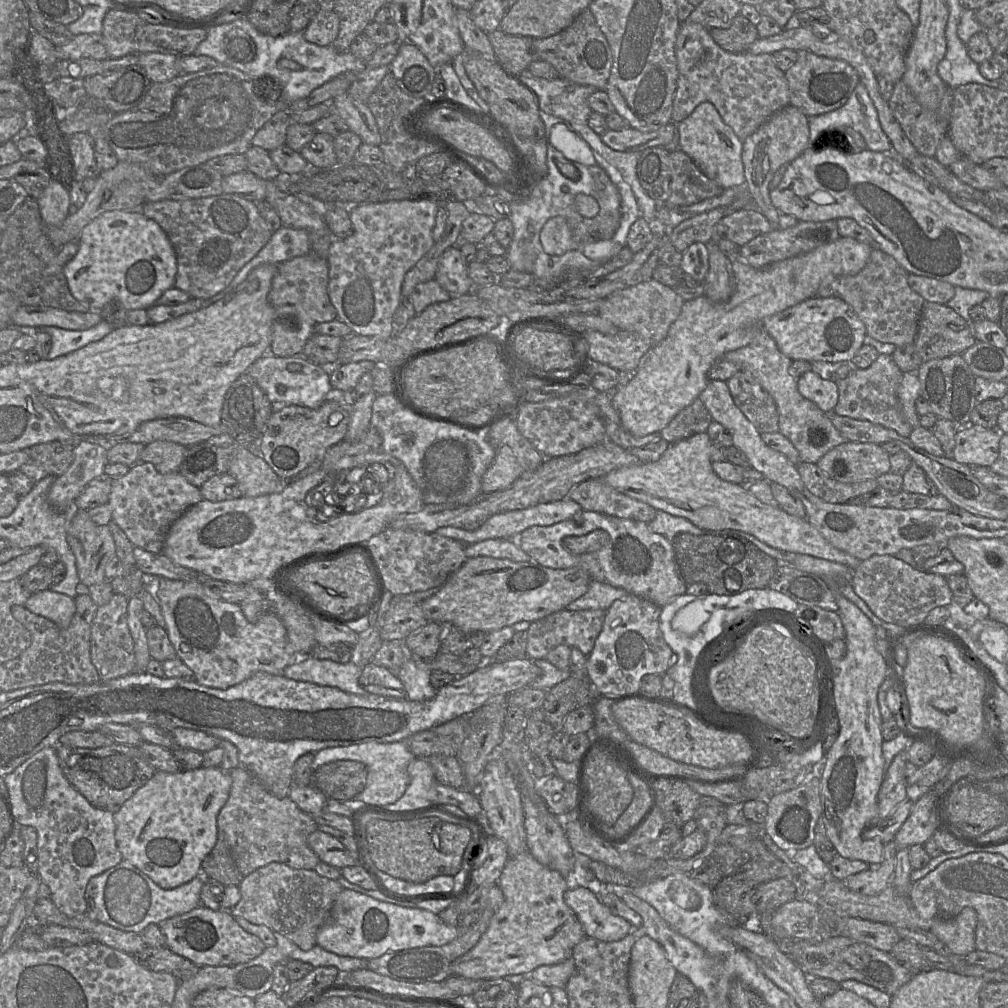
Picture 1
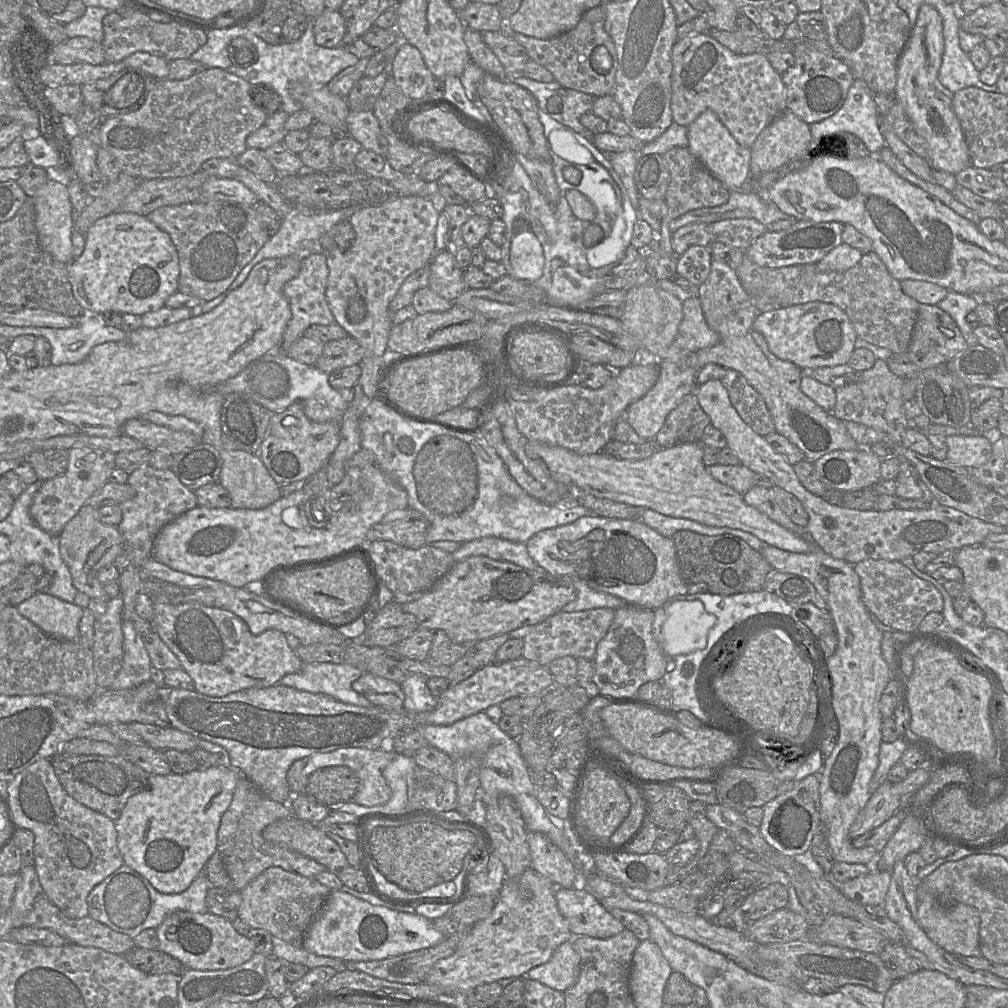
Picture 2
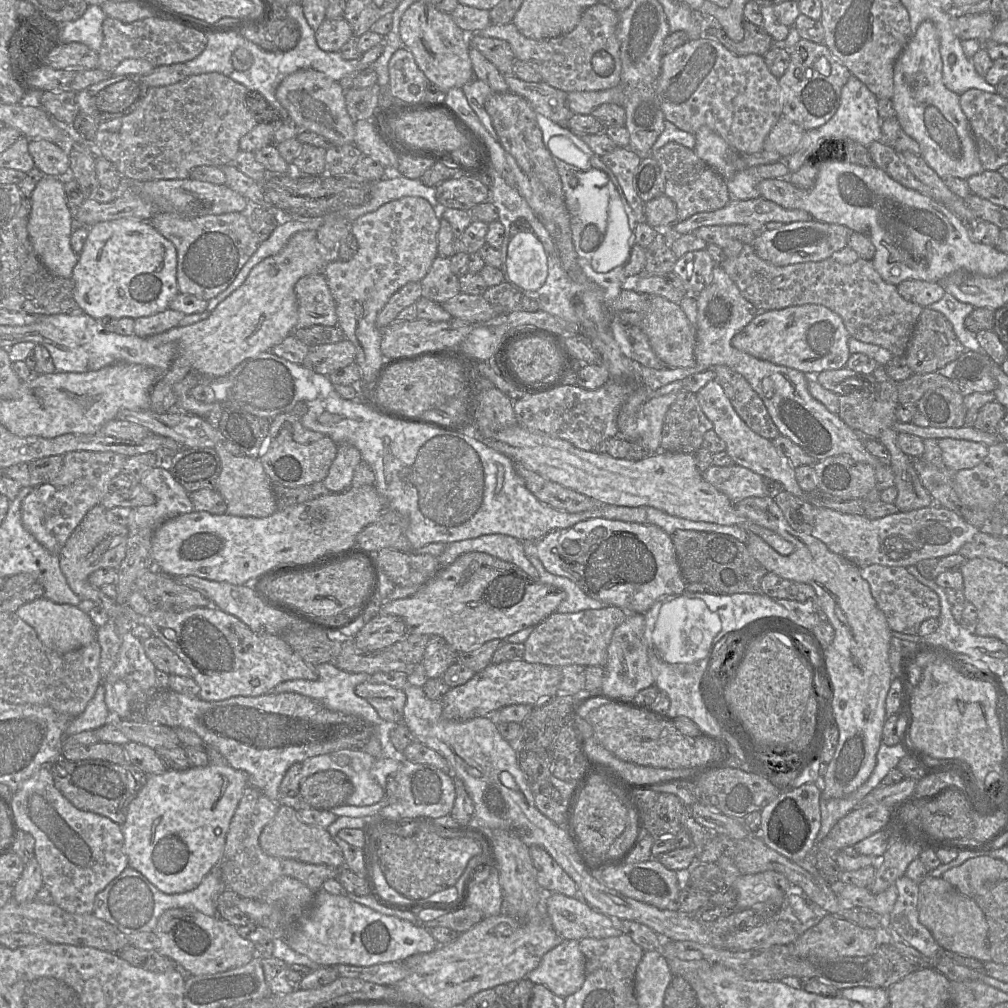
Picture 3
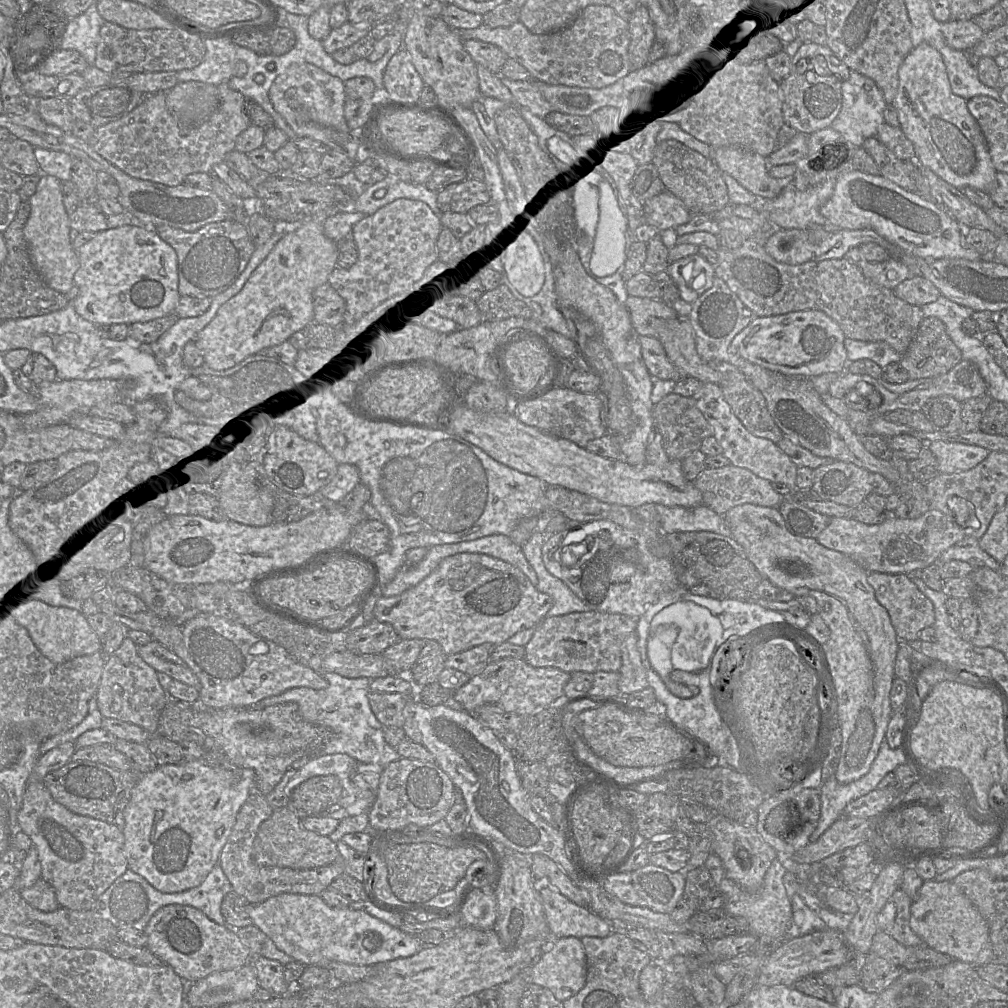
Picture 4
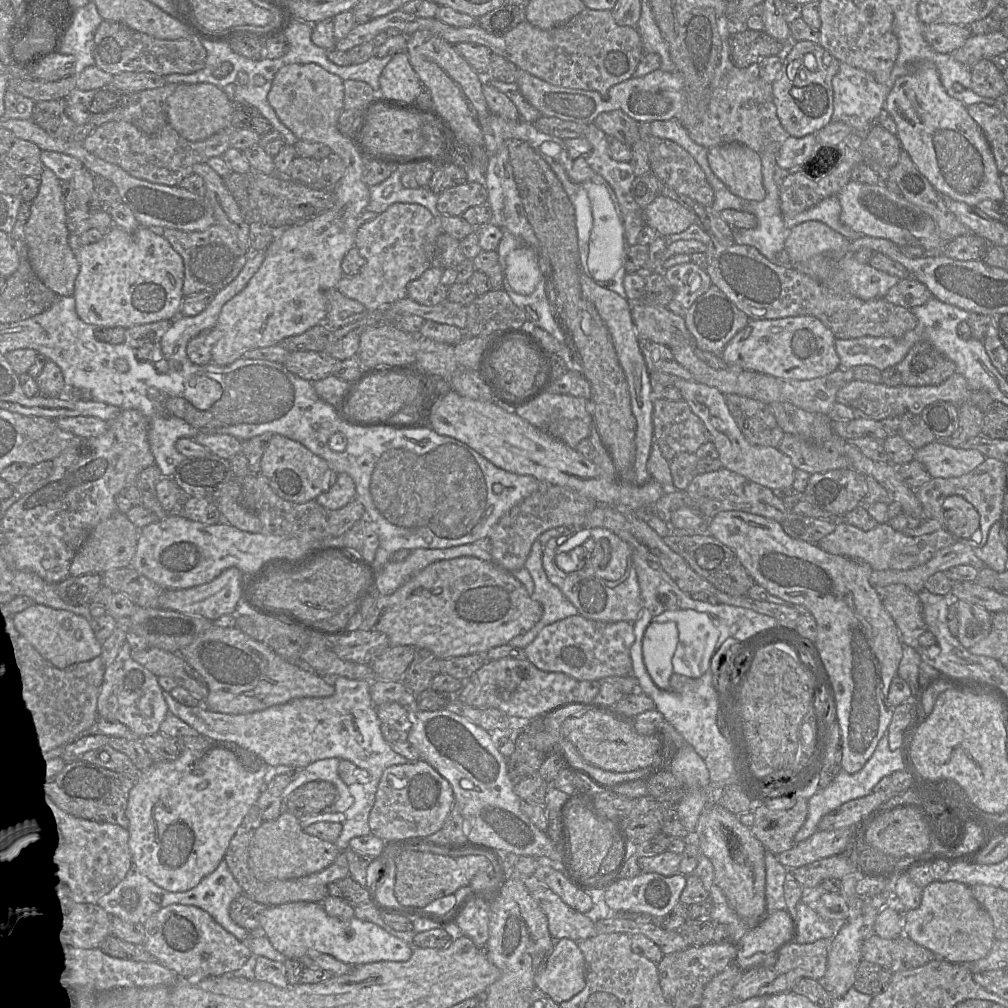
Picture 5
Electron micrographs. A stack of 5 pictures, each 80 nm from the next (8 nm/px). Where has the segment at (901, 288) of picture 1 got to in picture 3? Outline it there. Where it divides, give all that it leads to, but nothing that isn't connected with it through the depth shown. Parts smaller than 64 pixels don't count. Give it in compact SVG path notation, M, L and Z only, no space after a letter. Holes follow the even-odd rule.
M745 244L738 256L727 257L718 265L721 265L738 286L741 294L750 301L758 311L778 310L807 304L823 305L842 318L852 338L885 348L890 351L893 356L905 355L911 335L923 310L923 307L918 304L905 300L899 294L897 286L885 282L875 270L872 260L859 258L851 265L844 265L828 258L819 262L775 266L761 259L756 254L752 244Z

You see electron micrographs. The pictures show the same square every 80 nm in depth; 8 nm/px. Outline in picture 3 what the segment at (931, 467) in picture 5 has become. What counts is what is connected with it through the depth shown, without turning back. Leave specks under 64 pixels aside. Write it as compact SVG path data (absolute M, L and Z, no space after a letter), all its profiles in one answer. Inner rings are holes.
M944 438L938 439L937 443L942 451L944 466L956 472L974 468L989 453L989 447L980 442Z

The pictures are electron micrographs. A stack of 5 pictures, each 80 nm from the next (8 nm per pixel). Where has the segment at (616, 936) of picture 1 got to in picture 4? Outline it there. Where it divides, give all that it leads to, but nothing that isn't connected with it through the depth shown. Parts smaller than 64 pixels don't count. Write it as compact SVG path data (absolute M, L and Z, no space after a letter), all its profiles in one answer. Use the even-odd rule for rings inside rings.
M540 886L539 897L553 938L604 938L612 933L612 924L587 906L579 906L552 886Z

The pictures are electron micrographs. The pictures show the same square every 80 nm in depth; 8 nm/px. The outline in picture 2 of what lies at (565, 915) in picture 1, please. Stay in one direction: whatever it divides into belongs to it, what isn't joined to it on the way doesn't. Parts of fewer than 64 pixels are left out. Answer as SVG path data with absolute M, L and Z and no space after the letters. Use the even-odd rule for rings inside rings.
M532 867L516 877L506 878L491 914L475 924L461 946L452 955L437 961L420 983L437 986L444 993L466 994L481 984L504 978L525 977L529 970L546 963L561 944L571 942L574 938L557 907L556 888Z

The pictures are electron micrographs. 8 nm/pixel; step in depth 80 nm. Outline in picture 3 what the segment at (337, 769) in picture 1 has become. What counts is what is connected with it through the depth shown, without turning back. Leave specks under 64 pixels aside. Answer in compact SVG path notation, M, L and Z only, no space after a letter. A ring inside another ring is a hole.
M341 771L317 772L302 780L292 805L298 808L313 808L330 812L332 808L346 805L354 792L351 780Z

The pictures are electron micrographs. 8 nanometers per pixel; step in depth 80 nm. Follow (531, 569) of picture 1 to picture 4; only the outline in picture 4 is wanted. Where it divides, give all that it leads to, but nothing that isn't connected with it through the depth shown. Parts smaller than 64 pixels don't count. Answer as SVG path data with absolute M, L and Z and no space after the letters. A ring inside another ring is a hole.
M463 552L443 559L427 577L403 593L391 597L381 596L375 605L374 619L392 625L400 639L435 640L441 645L444 653L448 656L484 643L499 645L506 642L517 632L537 626L541 623L552 605L553 599L548 594L540 592L520 569L514 567L510 563L486 554Z

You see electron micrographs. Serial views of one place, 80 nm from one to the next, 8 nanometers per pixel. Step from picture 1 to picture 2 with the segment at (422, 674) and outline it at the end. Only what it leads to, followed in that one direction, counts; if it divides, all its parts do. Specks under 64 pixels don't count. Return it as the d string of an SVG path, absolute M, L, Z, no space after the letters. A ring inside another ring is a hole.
M408 673L401 683L405 694L403 710L405 713L420 713L433 710L437 705L435 698L427 687L427 678Z

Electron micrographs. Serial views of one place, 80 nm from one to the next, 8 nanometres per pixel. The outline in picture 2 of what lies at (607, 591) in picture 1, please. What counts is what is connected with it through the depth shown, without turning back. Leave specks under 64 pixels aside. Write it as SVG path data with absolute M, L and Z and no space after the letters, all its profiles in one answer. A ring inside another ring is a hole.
M572 577L572 581L577 591L577 596L573 601L562 608L564 612L575 612L595 608L618 609L627 604L622 598L594 590L577 577Z

